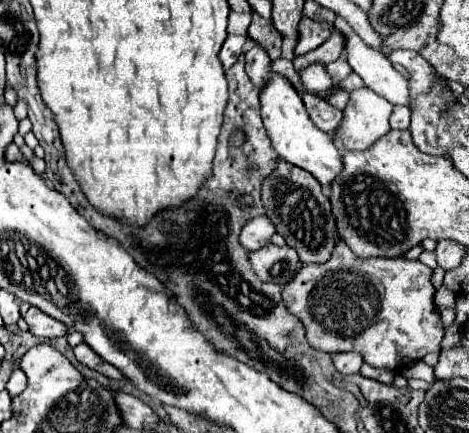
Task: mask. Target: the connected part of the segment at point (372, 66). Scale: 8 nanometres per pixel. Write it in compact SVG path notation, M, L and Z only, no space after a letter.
M335 16L335 30L339 30L341 34L343 34L343 38L345 38L345 48L343 48L343 52L345 52L345 60L351 64L351 68L363 78L363 82L365 82L365 86L369 86L371 90L375 90L377 94L381 94L383 98L387 98L391 104L399 104L399 106L413 106L413 98L411 98L411 88L409 88L409 80L401 74L401 72L397 72L393 66L391 66L391 62L379 52L379 50L373 50L373 48L369 48L369 46L365 46L365 42L361 42L361 38L357 36L357 32L351 28L351 24L343 18L343 16Z

